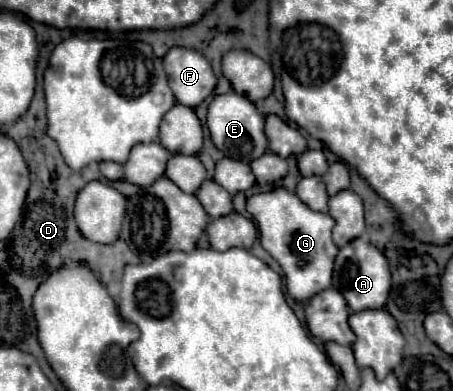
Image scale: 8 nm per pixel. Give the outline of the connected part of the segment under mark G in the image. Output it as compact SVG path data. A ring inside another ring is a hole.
M275 188L271 192L251 196L247 200L247 212L257 220L263 248L279 262L285 274L287 294L291 298L303 302L331 286L337 246L331 240L331 230L335 222L329 214L309 210L309 206L305 206L297 198L297 194L285 188Z

